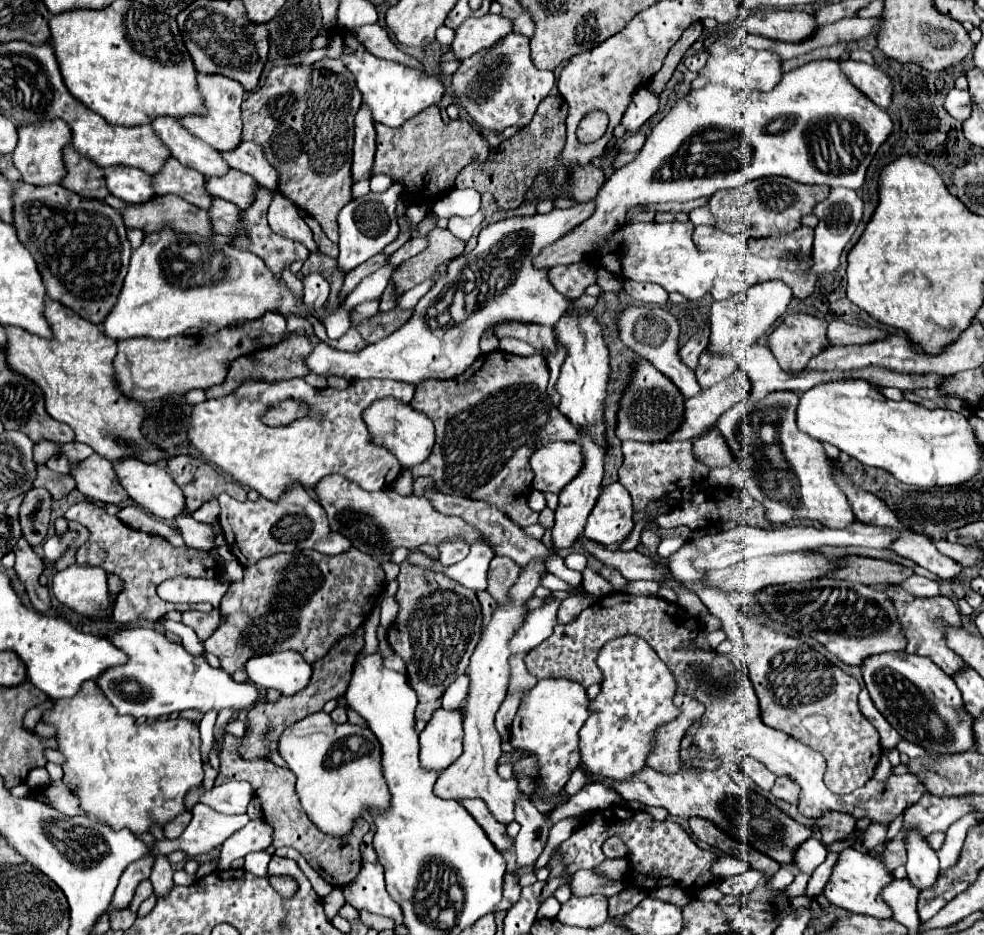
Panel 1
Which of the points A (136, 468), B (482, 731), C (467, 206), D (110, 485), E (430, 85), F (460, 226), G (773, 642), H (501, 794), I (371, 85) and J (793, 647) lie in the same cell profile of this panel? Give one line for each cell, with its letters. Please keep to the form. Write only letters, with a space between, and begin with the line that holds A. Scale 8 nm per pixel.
A
B H
C
D
E I
F
G J

